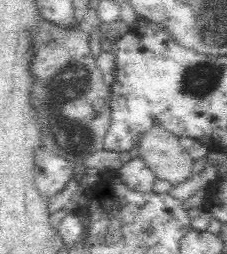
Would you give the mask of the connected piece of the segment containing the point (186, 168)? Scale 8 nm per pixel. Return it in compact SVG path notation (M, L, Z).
M155 124L146 129L136 141L135 146L139 151L138 157L156 175L157 178L167 179L174 184L178 184L191 177L191 164L194 159L189 156L187 150L181 145L179 136L169 131L167 128Z

